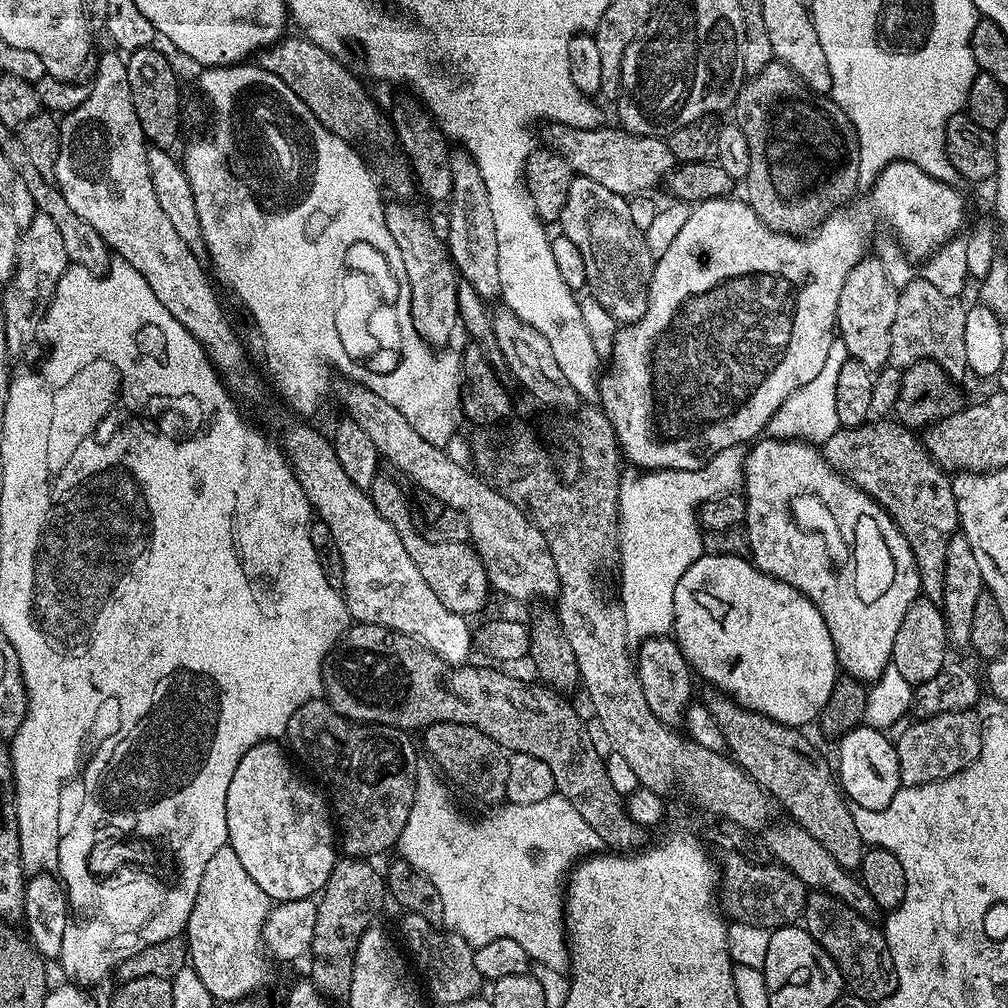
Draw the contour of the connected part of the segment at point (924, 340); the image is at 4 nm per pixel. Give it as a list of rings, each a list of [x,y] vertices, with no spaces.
[[[922,278],[910,281],[905,288],[901,287],[899,294],[898,314],[894,314],[894,326],[890,326],[891,367],[903,370],[914,362],[932,360],[949,377],[960,376],[963,372],[967,373],[969,366],[966,362],[966,334],[964,331],[966,330],[968,308],[966,304],[963,304],[965,301],[934,290],[934,286],[930,286],[930,282],[926,282]]]

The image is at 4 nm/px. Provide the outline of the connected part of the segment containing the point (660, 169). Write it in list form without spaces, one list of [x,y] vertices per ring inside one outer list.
[[[551,123],[547,128],[549,145],[553,151],[566,158],[568,165],[575,175],[593,178],[594,182],[599,182],[608,190],[613,190],[623,197],[634,197],[641,194],[651,193],[652,187],[656,183],[663,181],[674,167],[672,151],[668,149],[667,139],[658,136],[635,136],[632,132],[627,132],[623,127],[607,128],[572,128],[564,124]]]

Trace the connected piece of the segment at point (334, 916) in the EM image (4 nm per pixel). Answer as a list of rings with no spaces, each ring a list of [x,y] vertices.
[[[340,858],[332,867],[330,878],[326,882],[323,892],[316,900],[316,921],[314,922],[314,938],[310,949],[311,959],[316,959],[310,979],[312,985],[333,1002],[343,1001],[350,990],[350,978],[354,974],[354,954],[358,950],[358,942],[367,928],[373,927],[376,915],[384,904],[386,880],[371,868],[369,861],[364,858]]]

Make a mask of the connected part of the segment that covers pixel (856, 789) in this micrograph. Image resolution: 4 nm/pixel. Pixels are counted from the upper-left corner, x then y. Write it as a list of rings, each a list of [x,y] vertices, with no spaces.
[[[861,726],[839,737],[834,759],[834,772],[838,777],[841,792],[852,804],[866,810],[882,810],[890,806],[894,794],[900,791],[900,771],[895,743],[887,740],[885,733],[878,728]]]

